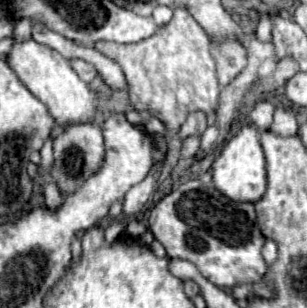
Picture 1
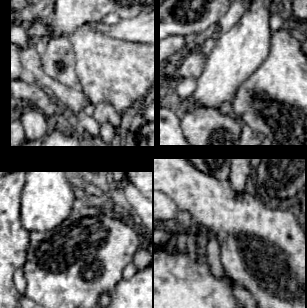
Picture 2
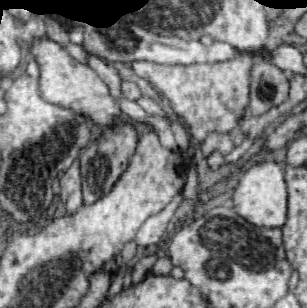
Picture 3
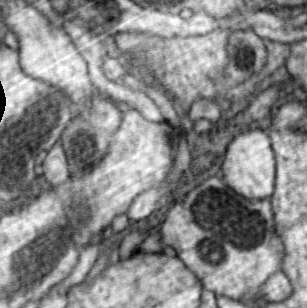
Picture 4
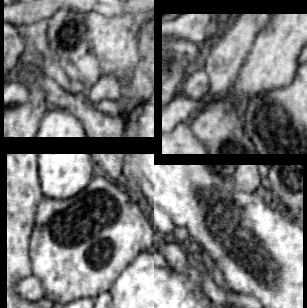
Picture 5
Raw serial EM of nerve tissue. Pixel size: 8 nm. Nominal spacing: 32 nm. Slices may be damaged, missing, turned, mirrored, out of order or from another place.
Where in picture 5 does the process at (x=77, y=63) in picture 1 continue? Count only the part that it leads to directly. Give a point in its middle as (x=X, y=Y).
(x=196, y=86)

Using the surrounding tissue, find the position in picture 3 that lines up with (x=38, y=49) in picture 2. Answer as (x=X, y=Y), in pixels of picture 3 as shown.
(x=290, y=76)

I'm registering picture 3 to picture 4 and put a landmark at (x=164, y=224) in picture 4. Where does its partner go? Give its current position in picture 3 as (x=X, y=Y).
(x=171, y=248)

